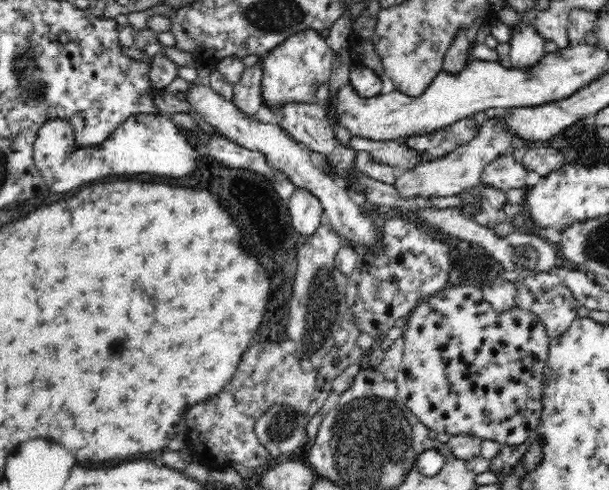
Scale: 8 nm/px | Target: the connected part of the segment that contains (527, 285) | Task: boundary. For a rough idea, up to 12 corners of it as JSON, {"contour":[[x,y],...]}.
{"contour":[[558,274],[514,284],[515,305],[540,318],[552,339],[579,318],[581,306]]}

